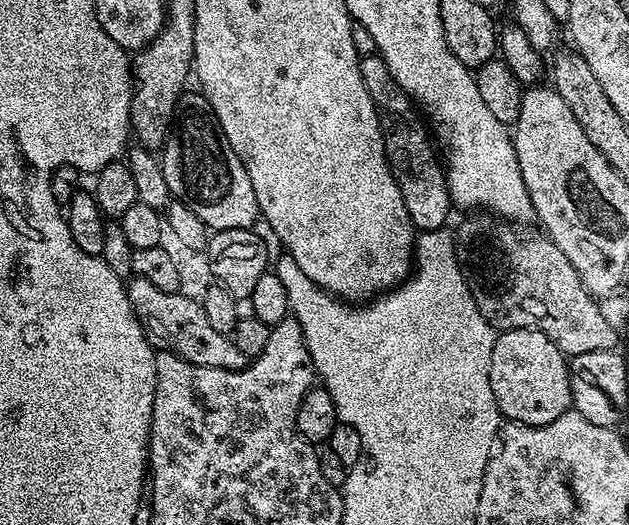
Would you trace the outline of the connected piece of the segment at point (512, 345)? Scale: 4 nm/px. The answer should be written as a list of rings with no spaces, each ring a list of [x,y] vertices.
[[[509,329],[496,334],[493,357],[489,361],[489,385],[493,385],[493,397],[497,397],[500,416],[513,423],[534,427],[549,425],[549,421],[557,421],[557,417],[573,407],[573,384],[568,356],[561,349],[557,349],[557,345],[553,345],[553,341],[545,337],[545,333],[537,329]]]

